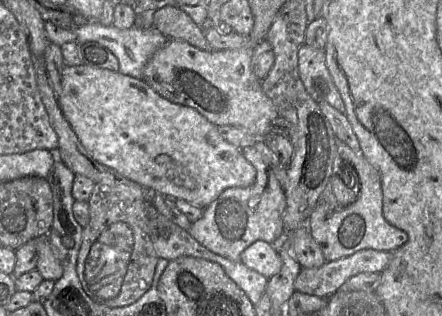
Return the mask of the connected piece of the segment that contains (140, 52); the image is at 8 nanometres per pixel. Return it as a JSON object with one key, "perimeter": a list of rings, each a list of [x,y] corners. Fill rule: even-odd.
{"perimeter":[[[92,21],[80,27],[73,26],[73,23],[69,23],[64,28],[74,29],[73,31],[77,35],[78,45],[93,41],[108,48],[119,60],[118,71],[137,79],[143,79],[143,71],[148,60],[169,40],[154,26],[149,28],[132,26],[127,29],[119,29],[113,25],[103,26],[98,21]]]}

